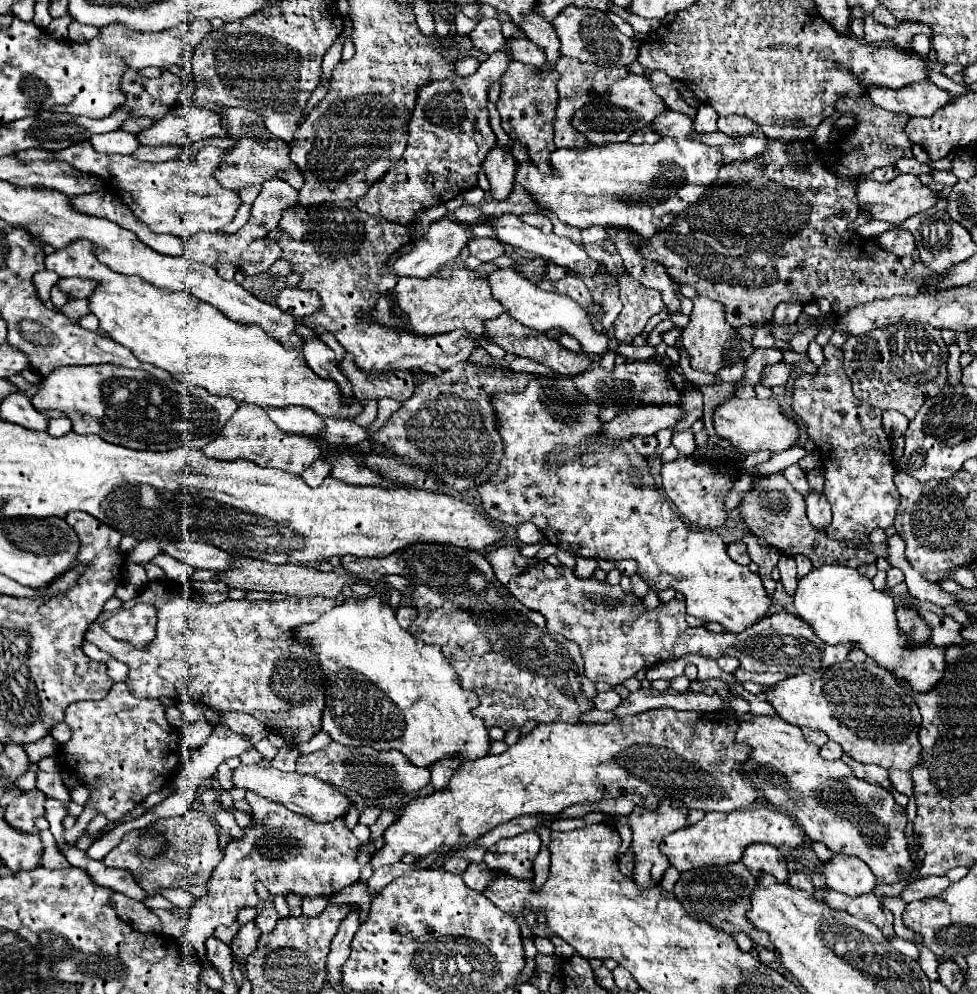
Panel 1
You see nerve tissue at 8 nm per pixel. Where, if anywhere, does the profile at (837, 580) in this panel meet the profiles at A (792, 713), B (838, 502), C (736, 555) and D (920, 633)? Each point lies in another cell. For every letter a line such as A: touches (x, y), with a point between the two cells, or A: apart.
A: touches (885, 668)
B: apart
C: apart
D: touches (903, 635)

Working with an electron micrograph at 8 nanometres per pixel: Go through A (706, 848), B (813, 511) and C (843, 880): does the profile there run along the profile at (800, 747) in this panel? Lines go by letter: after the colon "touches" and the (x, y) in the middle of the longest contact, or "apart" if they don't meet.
A: touches (789, 816)
B: apart
C: touches (862, 861)

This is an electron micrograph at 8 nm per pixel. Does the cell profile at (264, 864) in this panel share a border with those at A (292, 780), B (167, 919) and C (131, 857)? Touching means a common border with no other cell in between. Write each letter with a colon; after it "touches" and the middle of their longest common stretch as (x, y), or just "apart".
A: touches (292, 810)
B: touches (183, 929)
C: touches (215, 867)

